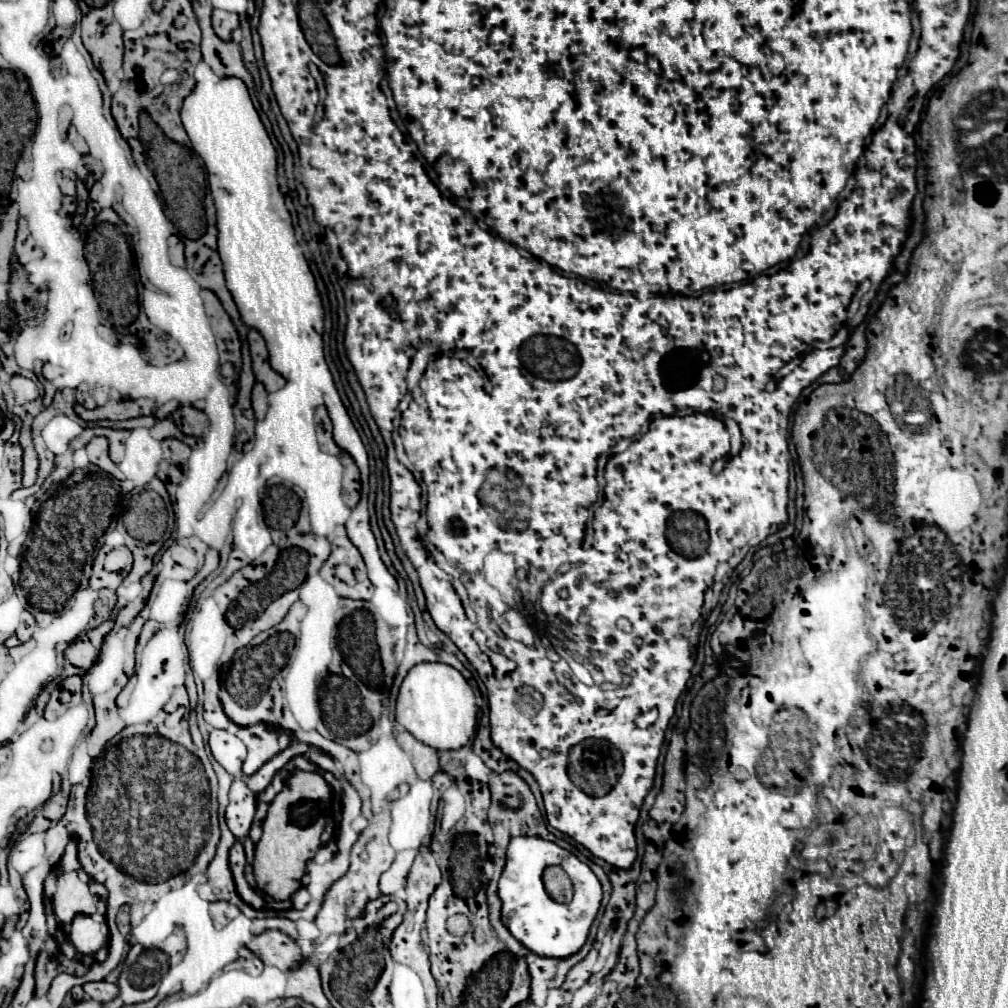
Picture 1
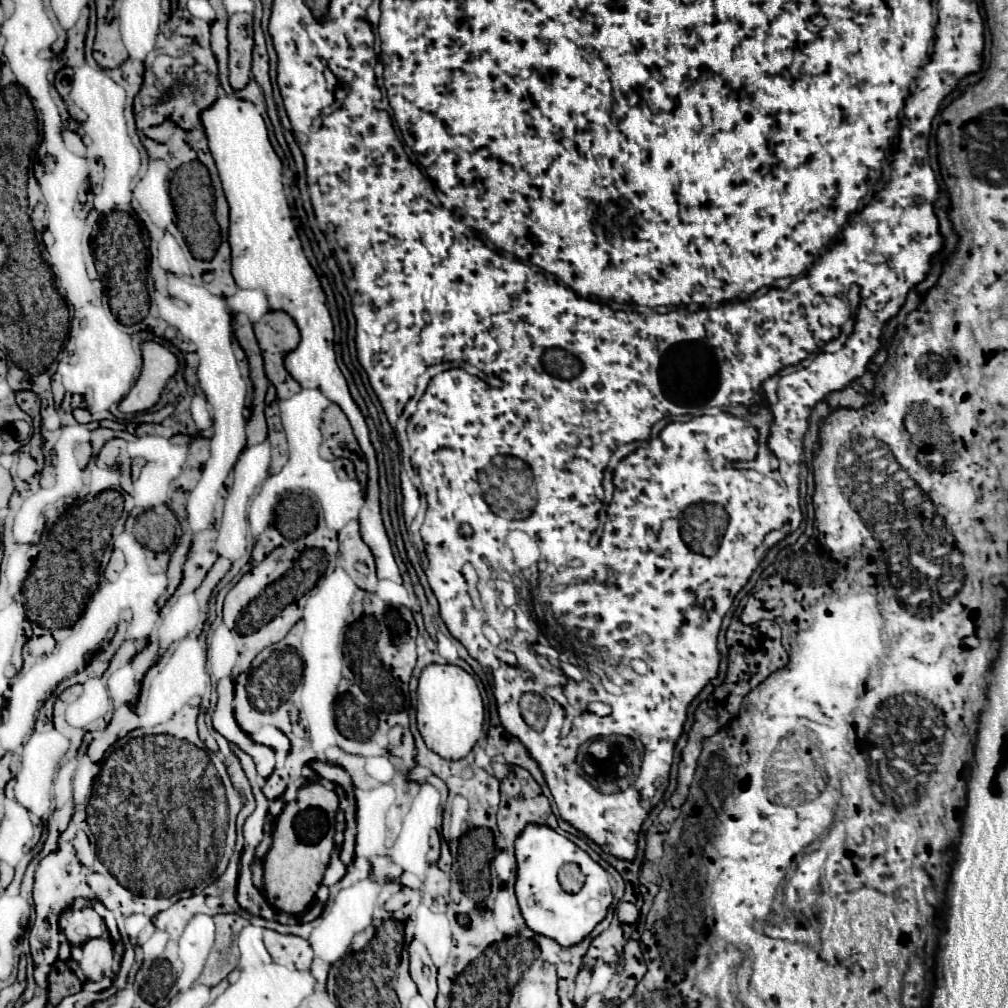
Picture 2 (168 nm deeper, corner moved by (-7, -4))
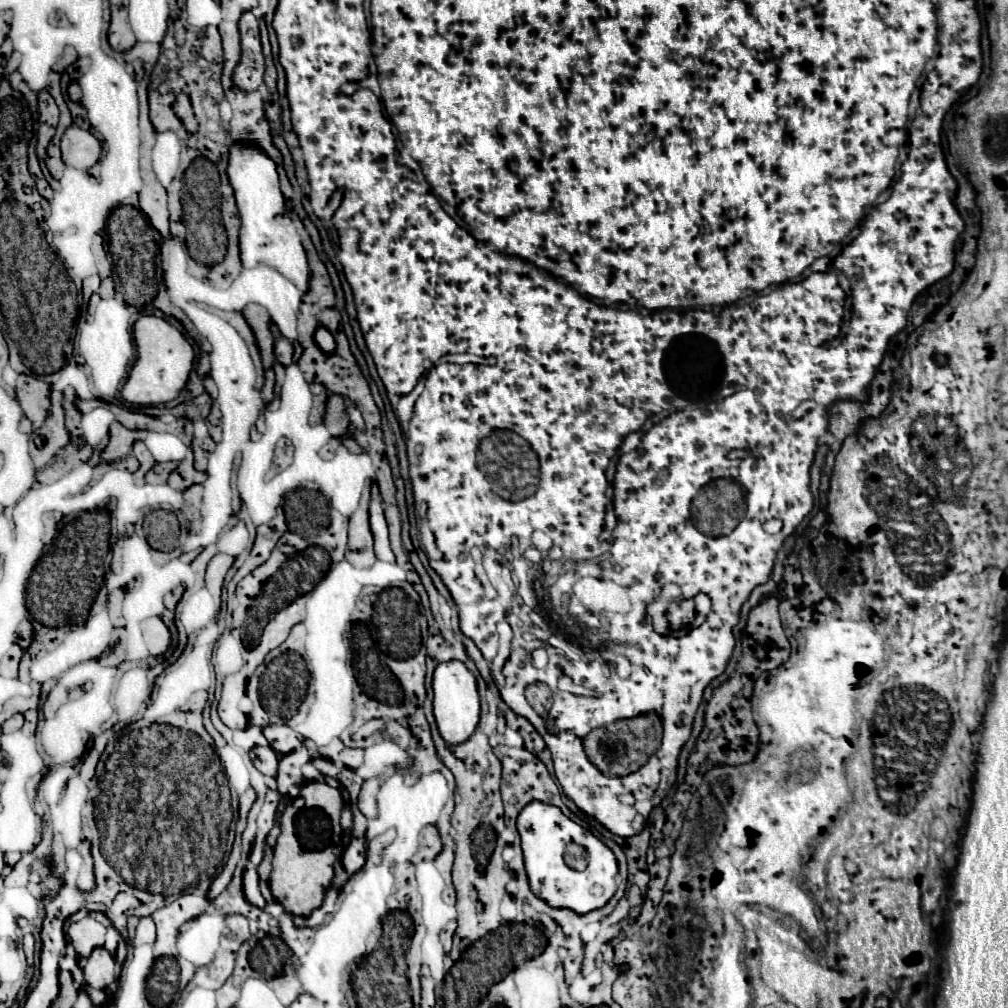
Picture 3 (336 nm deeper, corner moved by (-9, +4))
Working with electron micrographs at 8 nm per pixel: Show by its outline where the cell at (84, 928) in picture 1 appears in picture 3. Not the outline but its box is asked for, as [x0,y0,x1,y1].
[83,948,117,990]

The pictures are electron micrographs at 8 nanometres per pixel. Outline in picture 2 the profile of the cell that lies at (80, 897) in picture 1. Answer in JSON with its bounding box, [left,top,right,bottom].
[65,904,107,946]

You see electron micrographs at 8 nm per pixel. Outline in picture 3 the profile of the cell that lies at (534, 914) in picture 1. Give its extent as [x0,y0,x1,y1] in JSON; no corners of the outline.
[517,800,619,914]

